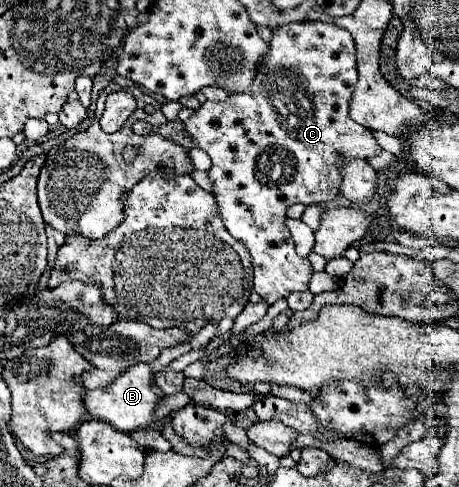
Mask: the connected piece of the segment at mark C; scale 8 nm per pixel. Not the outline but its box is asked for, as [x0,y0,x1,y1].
[184,22,382,304]

